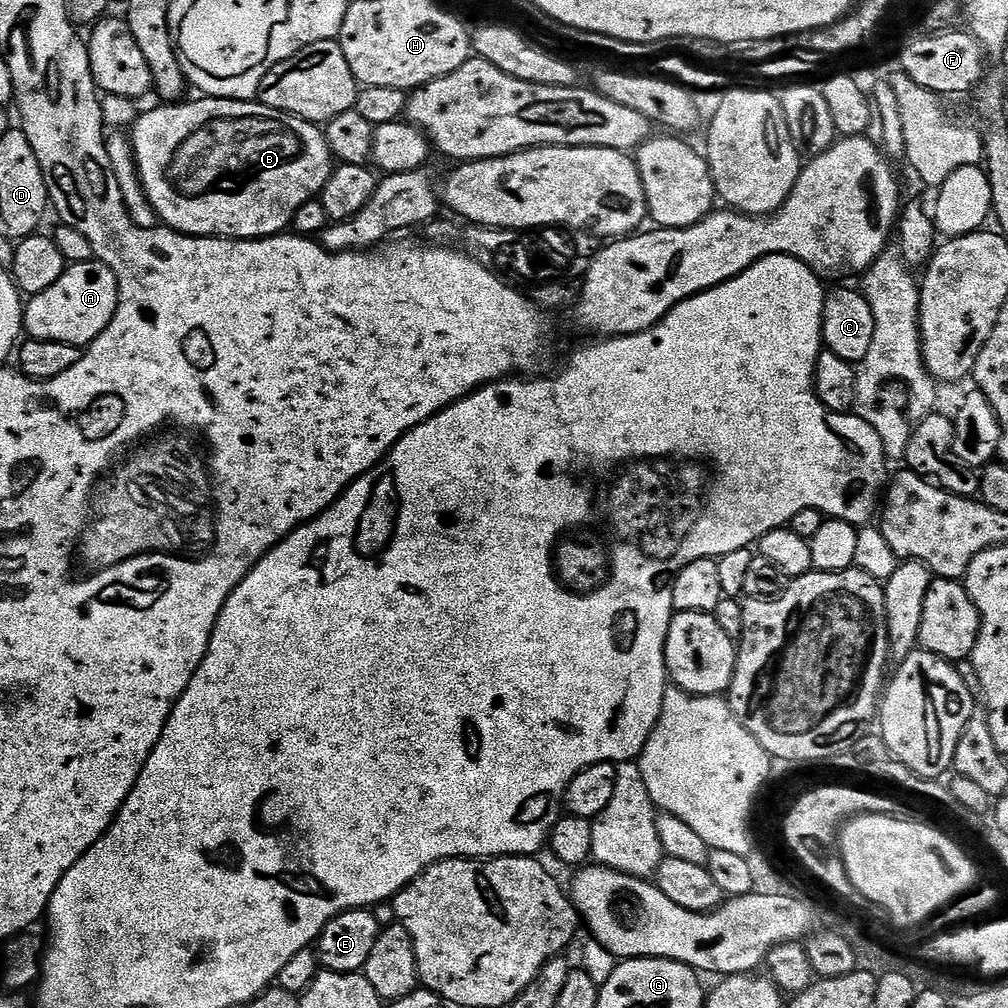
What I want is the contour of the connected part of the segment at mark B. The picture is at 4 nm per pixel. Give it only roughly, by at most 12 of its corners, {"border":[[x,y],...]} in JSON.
{"border":[[141,111],[136,172],[184,236],[281,235],[334,157],[308,120]]}

